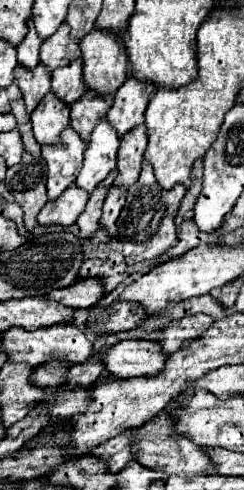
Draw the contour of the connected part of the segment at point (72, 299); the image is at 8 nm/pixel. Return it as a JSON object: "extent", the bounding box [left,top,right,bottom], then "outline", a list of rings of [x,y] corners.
{"extent":[46,279,102,309],"outline":[[[80,279],[78,285],[70,285],[70,289],[56,289],[46,299],[72,309],[90,309],[102,299],[102,285],[98,279]]]}

